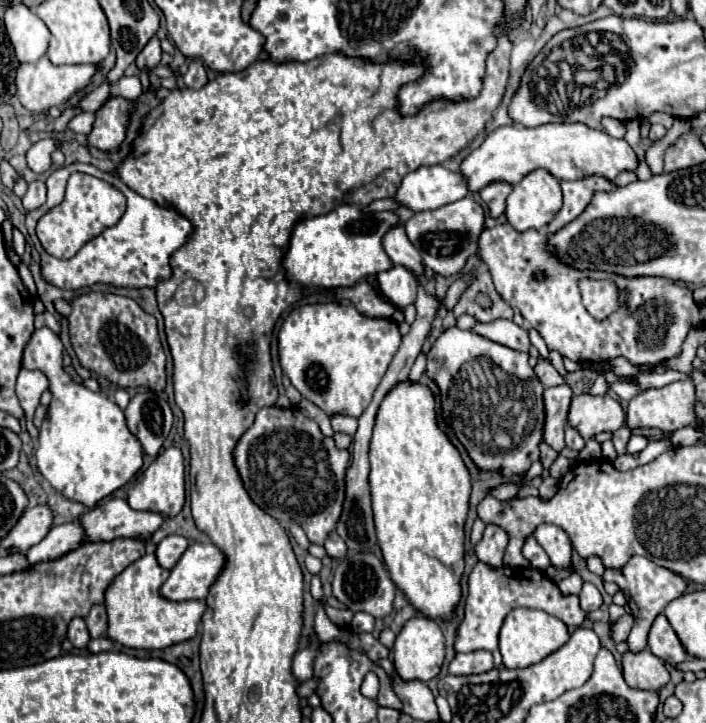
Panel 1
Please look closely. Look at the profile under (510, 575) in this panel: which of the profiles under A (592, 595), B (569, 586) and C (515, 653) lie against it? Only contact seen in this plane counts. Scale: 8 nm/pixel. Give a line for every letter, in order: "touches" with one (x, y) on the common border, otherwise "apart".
A: touches (580, 605)
B: touches (563, 591)
C: touches (530, 608)

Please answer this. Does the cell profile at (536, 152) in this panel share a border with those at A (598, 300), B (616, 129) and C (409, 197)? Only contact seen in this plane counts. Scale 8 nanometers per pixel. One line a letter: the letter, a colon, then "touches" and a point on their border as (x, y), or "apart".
A: apart
B: touches (611, 135)
C: touches (463, 179)

